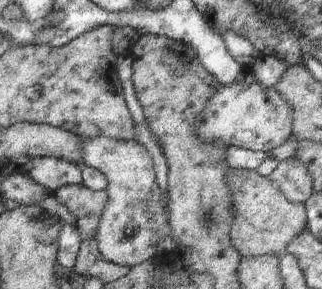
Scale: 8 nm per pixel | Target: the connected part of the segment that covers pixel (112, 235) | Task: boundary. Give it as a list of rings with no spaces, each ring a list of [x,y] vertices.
[[[106,136],[80,139],[83,163],[98,169],[107,179],[108,199],[94,235],[102,257],[130,267],[154,259],[159,240],[171,235],[171,227],[167,201],[161,194],[150,153],[138,142],[121,142]]]

